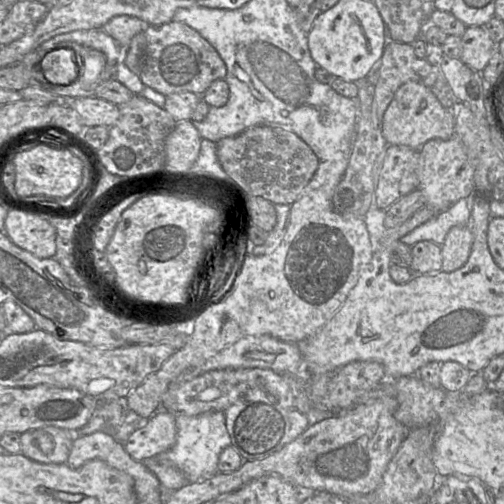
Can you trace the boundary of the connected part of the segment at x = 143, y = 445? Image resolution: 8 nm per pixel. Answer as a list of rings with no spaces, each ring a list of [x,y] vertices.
[[[160,409],[124,443],[125,451],[142,462],[169,450],[176,442],[176,414]]]

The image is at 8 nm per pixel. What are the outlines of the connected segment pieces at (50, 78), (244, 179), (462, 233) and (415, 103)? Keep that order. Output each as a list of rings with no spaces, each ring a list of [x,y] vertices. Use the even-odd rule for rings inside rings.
[[[59,48],[48,52],[41,60],[45,79],[52,85],[66,86],[78,77],[78,64],[71,48]]]
[[[256,125],[243,132],[225,137],[216,142],[218,160],[230,177],[249,196],[260,196],[273,204],[291,205],[302,193],[319,165],[319,159],[312,149],[291,130],[280,125]]]
[[[457,225],[450,229],[441,245],[442,270],[452,272],[461,268],[468,260],[473,244],[473,234],[468,226]]]
[[[409,81],[395,92],[383,115],[381,131],[388,145],[419,149],[428,140],[446,140],[455,136],[455,117],[442,106],[428,87],[419,82]]]

